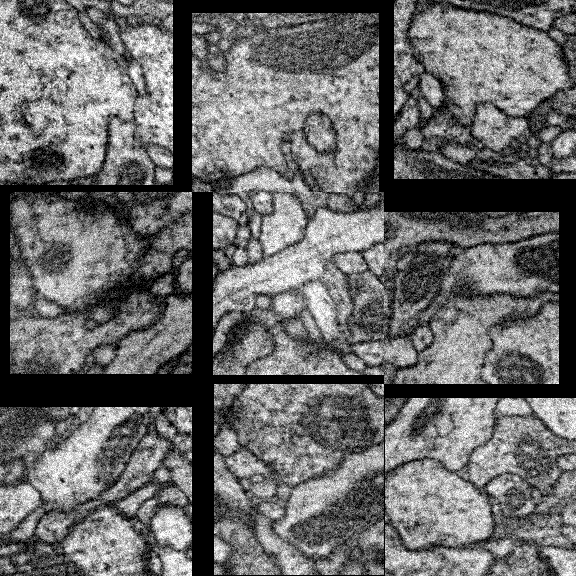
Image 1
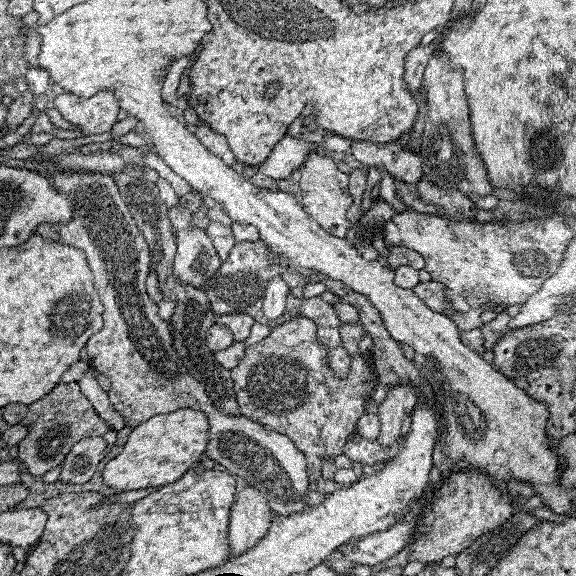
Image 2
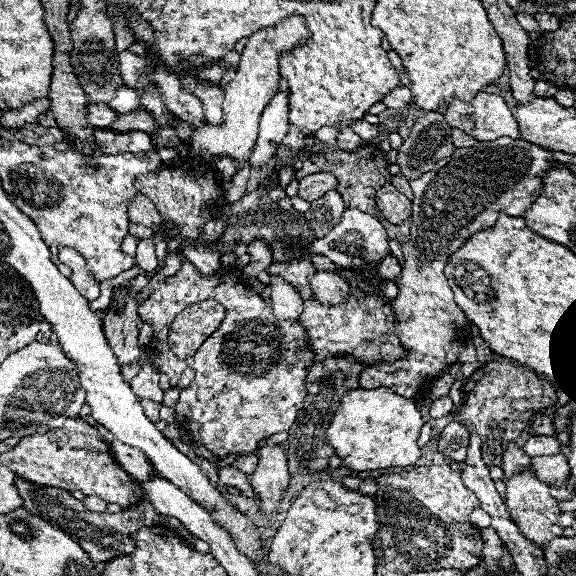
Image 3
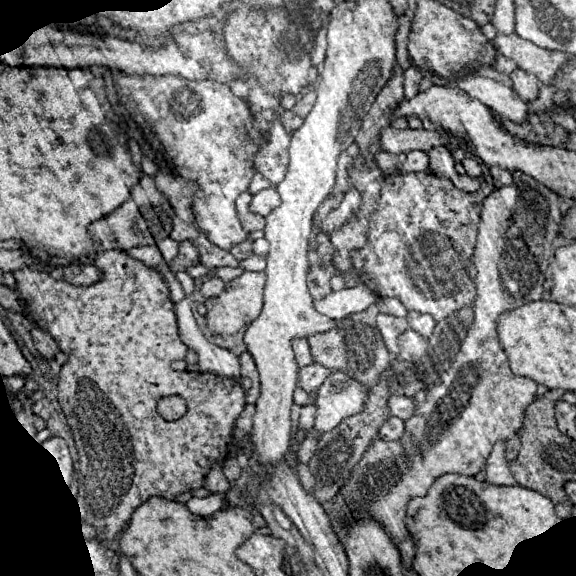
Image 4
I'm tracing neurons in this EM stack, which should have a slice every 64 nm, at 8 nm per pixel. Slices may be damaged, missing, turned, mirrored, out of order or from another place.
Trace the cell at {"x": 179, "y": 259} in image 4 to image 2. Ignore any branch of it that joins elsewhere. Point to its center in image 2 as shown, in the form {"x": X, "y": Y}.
{"x": 407, "y": 193}

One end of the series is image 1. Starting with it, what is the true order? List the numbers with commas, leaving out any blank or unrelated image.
1, 4, 2, 3

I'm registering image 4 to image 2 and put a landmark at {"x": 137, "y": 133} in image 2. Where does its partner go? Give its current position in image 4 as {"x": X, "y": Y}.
{"x": 269, "y": 507}

